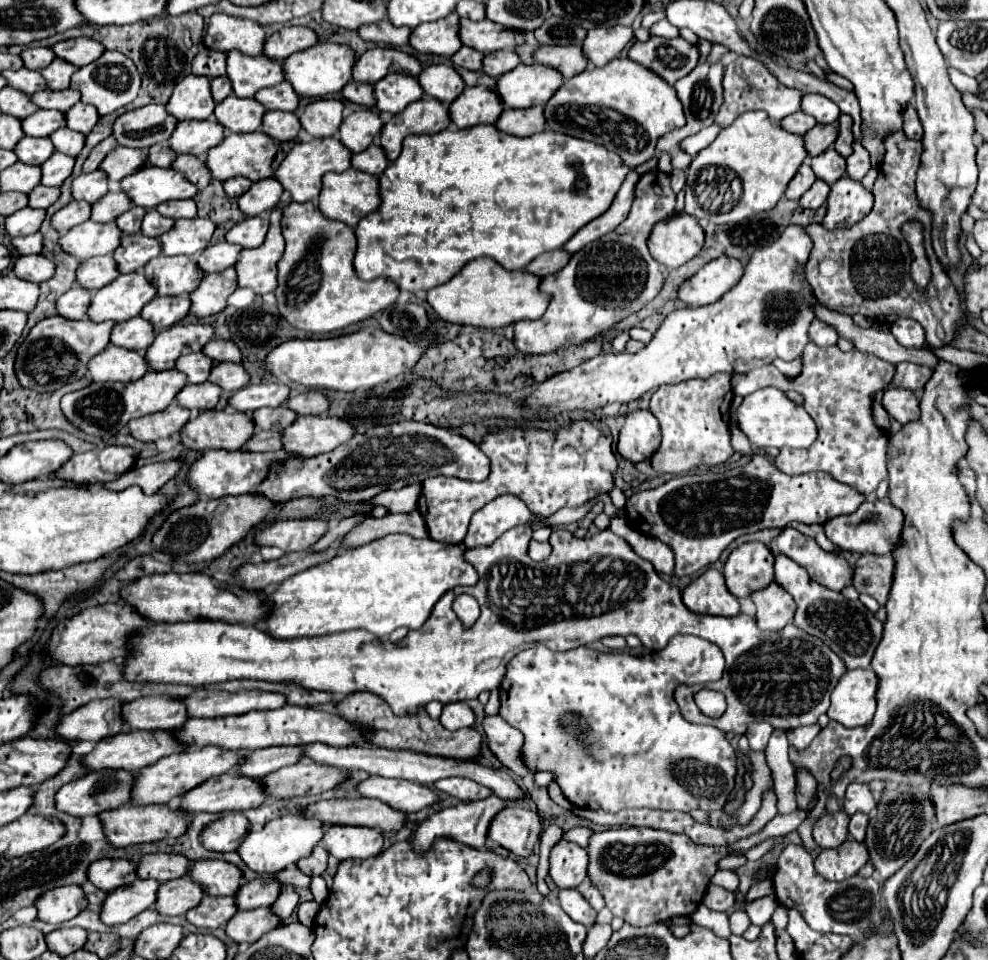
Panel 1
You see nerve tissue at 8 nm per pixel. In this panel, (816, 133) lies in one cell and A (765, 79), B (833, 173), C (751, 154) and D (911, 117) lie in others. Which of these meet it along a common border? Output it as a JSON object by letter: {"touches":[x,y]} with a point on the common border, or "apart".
{"A":"apart","B":{"touches":[821,153]},"C":{"touches":[804,146]},"D":"apart"}

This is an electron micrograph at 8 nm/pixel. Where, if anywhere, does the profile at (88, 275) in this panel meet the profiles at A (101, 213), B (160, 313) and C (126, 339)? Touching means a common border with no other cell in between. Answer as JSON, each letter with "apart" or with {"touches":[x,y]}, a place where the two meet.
{"A":"apart","B":"apart","C":"apart"}

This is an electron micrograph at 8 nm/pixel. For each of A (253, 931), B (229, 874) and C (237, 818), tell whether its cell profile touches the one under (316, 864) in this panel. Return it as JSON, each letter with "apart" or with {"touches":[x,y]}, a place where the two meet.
{"A":"apart","B":"apart","C":"apart"}

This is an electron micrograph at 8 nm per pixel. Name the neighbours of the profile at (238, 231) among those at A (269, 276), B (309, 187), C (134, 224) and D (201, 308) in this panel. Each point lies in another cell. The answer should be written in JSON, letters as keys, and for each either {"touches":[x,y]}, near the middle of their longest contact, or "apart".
{"A":{"touches":[264,238]},"B":"apart","C":"apart","D":"apart"}

